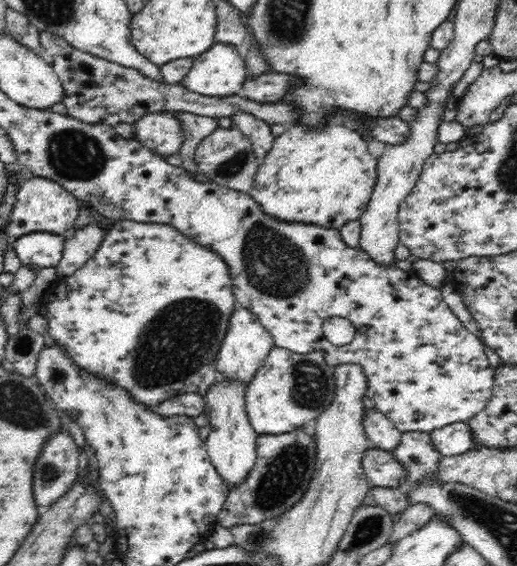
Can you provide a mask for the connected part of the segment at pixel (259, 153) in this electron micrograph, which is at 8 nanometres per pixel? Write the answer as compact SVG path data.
M239 112L232 119L234 125L251 140L252 152L259 164L267 157L267 153L271 151L273 143L275 143L276 137L271 132L271 126L255 116L249 115L249 113Z

